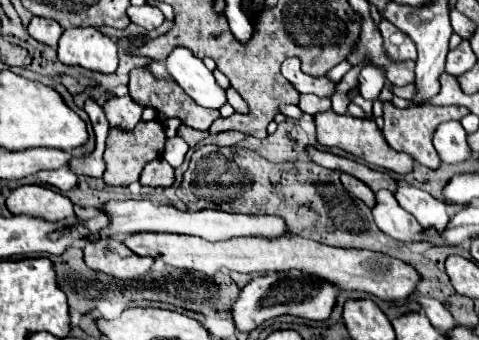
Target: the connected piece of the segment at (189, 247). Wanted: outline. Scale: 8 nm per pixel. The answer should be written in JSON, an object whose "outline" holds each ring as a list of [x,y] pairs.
{"outline":[[[136,232],[128,234],[124,244],[136,252],[138,256],[160,259],[182,270],[198,270],[206,276],[214,276],[218,270],[222,272],[244,272],[244,274],[266,274],[266,272],[286,272],[286,270],[302,270],[316,274],[342,290],[360,290],[374,294],[382,300],[404,300],[410,292],[416,290],[420,280],[418,272],[396,260],[392,256],[356,250],[356,248],[332,248],[314,240],[306,240],[300,236],[284,236],[284,240],[260,240],[256,236],[248,238],[232,238],[222,242],[208,242],[200,236],[165,232]]]}

